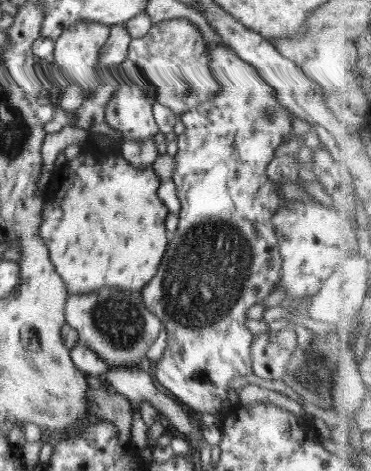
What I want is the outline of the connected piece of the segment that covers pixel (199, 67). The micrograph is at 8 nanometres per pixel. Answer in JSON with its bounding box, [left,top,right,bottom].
[127,18,220,119]

